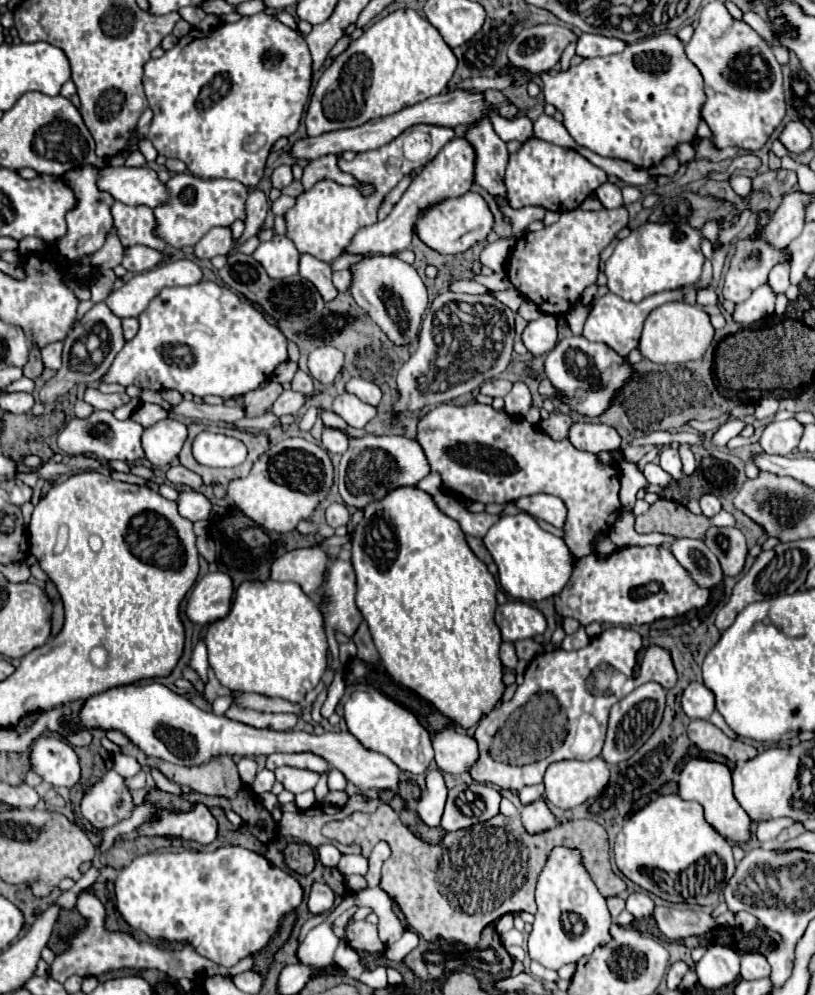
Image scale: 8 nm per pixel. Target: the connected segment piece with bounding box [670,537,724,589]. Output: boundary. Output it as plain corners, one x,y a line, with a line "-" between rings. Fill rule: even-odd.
686,537
676,539
670,545
670,551
692,573
694,581
700,587
712,589
724,579
724,573
720,569
720,563
716,561
716,555
700,539
686,539

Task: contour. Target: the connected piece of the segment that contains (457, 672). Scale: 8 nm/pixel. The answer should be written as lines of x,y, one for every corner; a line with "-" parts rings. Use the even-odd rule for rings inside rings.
408,485
408,487
400,487
400,489
392,489
386,493
386,497
382,497
380,501
366,505
364,507
364,517
362,521
356,525
354,535
352,535
352,567
356,571
356,585
358,585
358,593
356,593
356,605
362,611
374,645
382,657
382,663
386,667
386,671
404,687
416,691
420,697
424,697
426,701
430,701
436,709
440,709
444,715
448,715
452,721
460,723
462,727
472,727
476,725
486,711
490,711
502,697
504,693
504,683
502,683
502,665
500,665
500,657
498,657
498,649
502,643
500,637
500,629
494,623
494,611
496,611
496,579
492,577
492,573
486,569
486,565
472,553
472,549
468,547
464,533
458,525
456,519
448,517
446,513
442,513
438,509
438,505
434,503
434,497
422,489
418,489
416,485

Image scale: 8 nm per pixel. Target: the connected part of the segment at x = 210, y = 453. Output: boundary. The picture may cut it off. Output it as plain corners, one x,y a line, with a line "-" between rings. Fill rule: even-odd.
202,433
192,445
194,459
208,467
236,467
246,459
246,445
234,437

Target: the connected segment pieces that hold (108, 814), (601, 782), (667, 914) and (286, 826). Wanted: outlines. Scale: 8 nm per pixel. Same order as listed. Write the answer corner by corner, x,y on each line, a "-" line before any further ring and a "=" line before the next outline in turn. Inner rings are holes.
114,769
108,771
98,783
94,783
80,803
82,817
88,819
90,825
98,831
128,819
132,809
134,801
124,783
124,777
120,777
=
602,757
590,761
556,761
548,765
544,775
546,799
560,809
572,809
586,799
598,797
608,779
610,773
=
656,907
654,919
658,923
658,929
672,941
702,935
710,931
714,925
734,925
732,913
724,913
718,919
712,919
704,911
680,911
670,907
=
314,805
306,811
298,811
298,813
282,813
282,819
278,823
280,835
284,837
292,837
296,841
308,843
310,847
318,847
328,843
328,839
320,833
320,829
324,827
324,823
334,821
334,819
342,819
348,815
346,807
336,807
326,811
326,807
322,805

